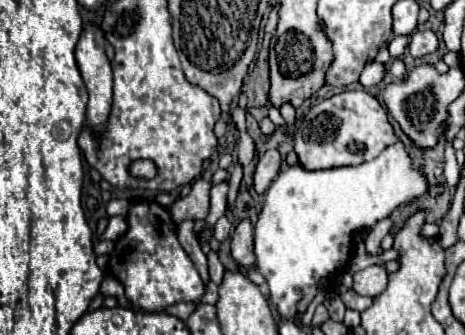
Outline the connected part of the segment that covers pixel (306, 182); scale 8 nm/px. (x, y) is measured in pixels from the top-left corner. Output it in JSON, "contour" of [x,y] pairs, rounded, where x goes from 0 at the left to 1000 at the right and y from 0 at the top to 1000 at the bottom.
{"contour":[[[865,421],[830,439],[809,475],[766,499],[723,499],[701,510],[662,510],[645,493],[619,499],[598,516],[572,570],[568,618],[546,678],[551,797],[581,857],[581,899],[594,910],[611,952],[641,952],[675,881],[692,833],[723,833],[757,773],[757,701],[809,660],[839,648],[856,618],[886,606],[920,570],[920,534],[886,499],[886,475]]]}

